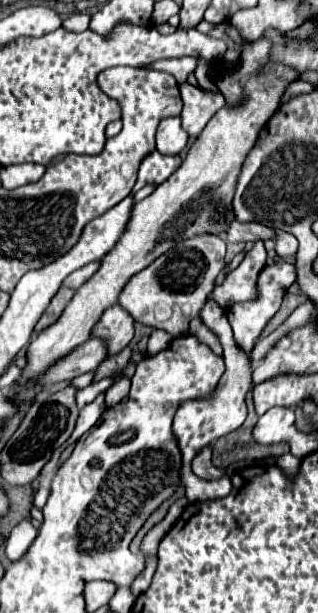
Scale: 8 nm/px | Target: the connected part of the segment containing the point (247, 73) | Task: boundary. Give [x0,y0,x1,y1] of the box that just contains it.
[17,41,299,383]

